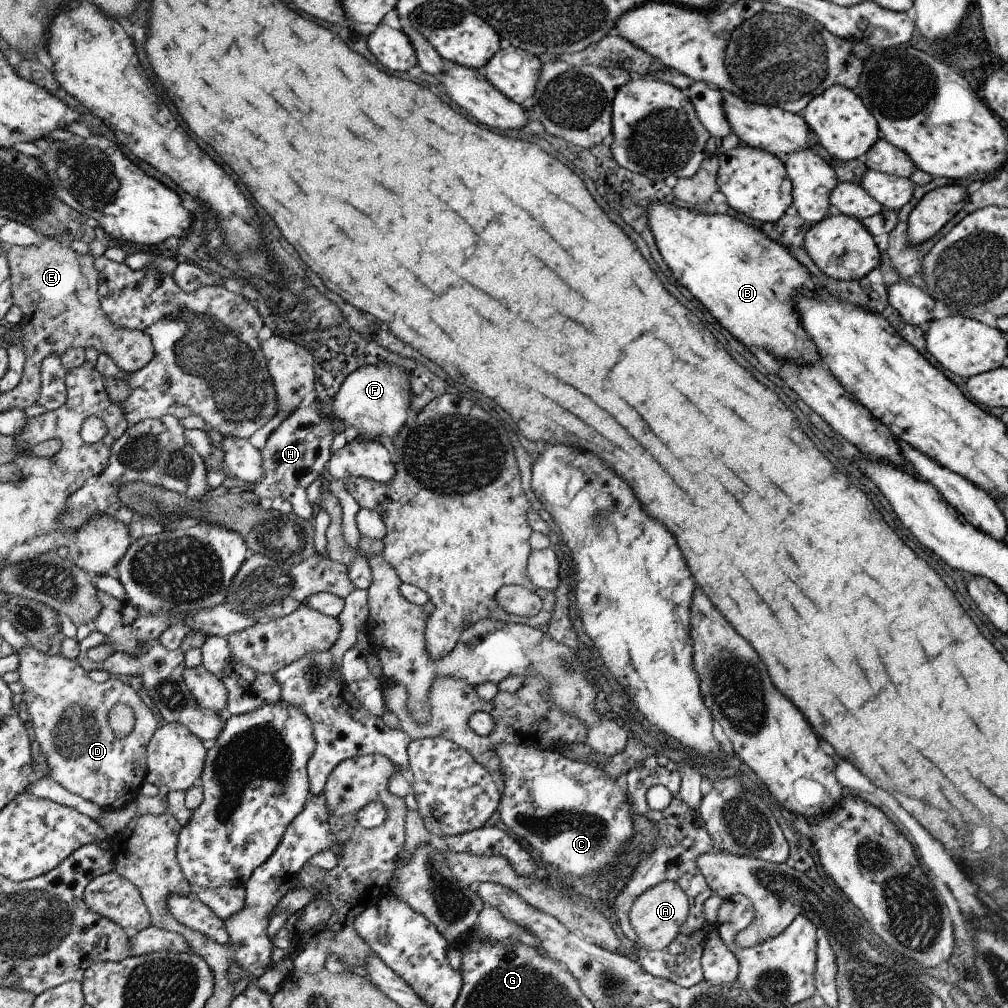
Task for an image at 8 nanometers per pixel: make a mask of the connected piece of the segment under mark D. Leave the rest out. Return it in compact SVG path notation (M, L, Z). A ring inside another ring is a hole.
M26 644L16 656L21 695L28 706L26 716L32 721L36 741L49 764L50 778L104 810L134 803L147 775L147 746L159 729L150 708L130 684L112 677L103 683L92 681L77 659L44 654L32 644ZM118 703L134 711L134 728L124 738L118 738L108 722L109 712Z

